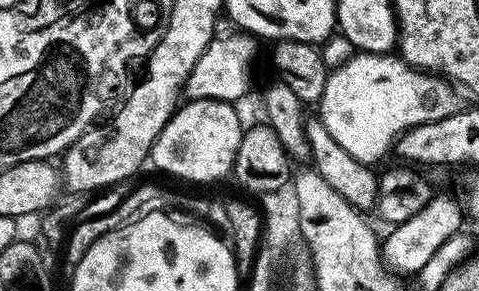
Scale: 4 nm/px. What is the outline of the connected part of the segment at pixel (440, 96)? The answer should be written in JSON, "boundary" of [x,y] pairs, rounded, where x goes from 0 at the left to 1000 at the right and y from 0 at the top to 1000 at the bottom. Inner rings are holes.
{"boundary":[[[766,182],[737,186],[737,203],[727,203],[710,234],[695,241],[687,254],[681,278],[681,320],[672,320],[664,357],[664,405],[676,419],[683,450],[689,457],[689,471],[697,471],[697,485],[706,485],[706,498],[714,498],[714,512],[722,512],[722,526],[731,526],[731,540],[739,540],[747,553],[770,567],[785,567],[785,557],[800,540],[802,529],[816,522],[827,502],[827,478],[833,464],[843,464],[856,447],[858,436],[871,436],[873,430],[889,430],[898,416],[923,416],[923,402],[939,402],[952,381],[962,378],[965,351],[952,330],[954,302],[946,289],[937,285],[933,271],[921,271],[916,258],[904,258],[891,244],[873,244],[868,234],[858,230],[854,216],[843,213],[835,199],[833,186],[812,182],[808,189],[772,189]]]}

